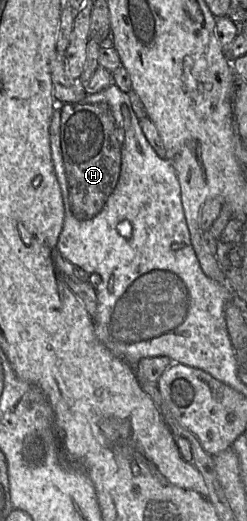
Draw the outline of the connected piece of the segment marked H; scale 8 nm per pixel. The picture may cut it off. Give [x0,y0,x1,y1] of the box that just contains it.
[61,103,122,220]

